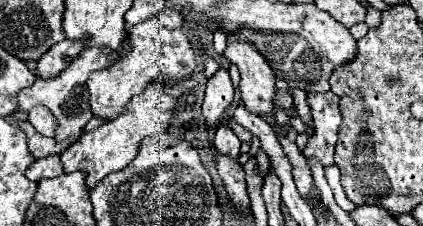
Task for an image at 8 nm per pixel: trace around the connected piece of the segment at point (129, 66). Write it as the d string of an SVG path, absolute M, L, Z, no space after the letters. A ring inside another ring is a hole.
M156 16L130 28L130 46L132 50L120 62L106 70L92 72L86 82L90 92L88 104L92 108L92 114L102 120L114 120L124 114L128 100L140 94L156 78L180 80L192 76L196 68L196 52L188 36L182 30L168 30Z

